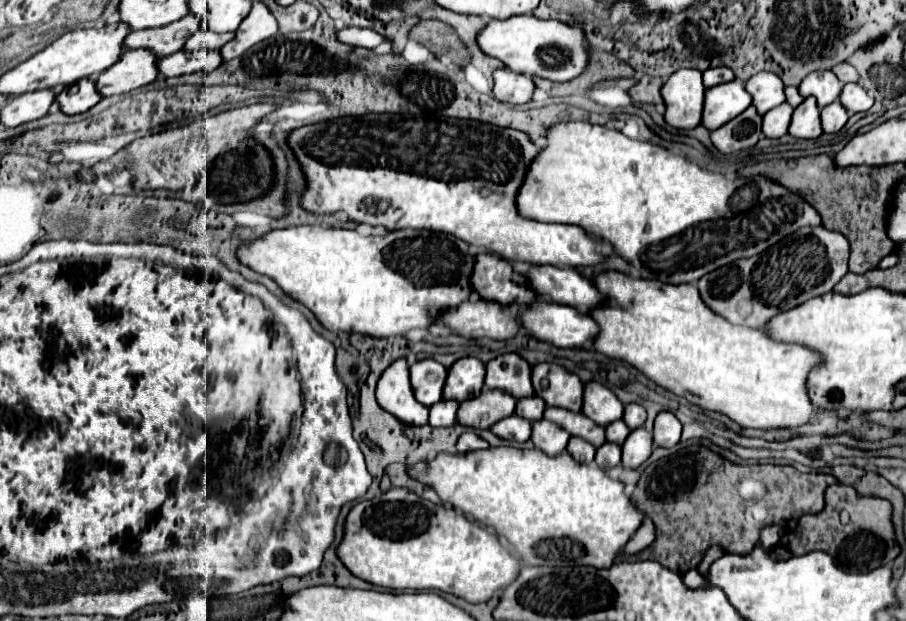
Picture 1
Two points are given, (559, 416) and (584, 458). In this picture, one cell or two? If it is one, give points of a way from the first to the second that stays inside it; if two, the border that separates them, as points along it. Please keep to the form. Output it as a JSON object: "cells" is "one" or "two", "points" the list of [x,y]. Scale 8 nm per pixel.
{"cells":"two","points":[[572,437],[582,438],[583,440],[586,440],[589,444],[592,444],[596,449]]}

